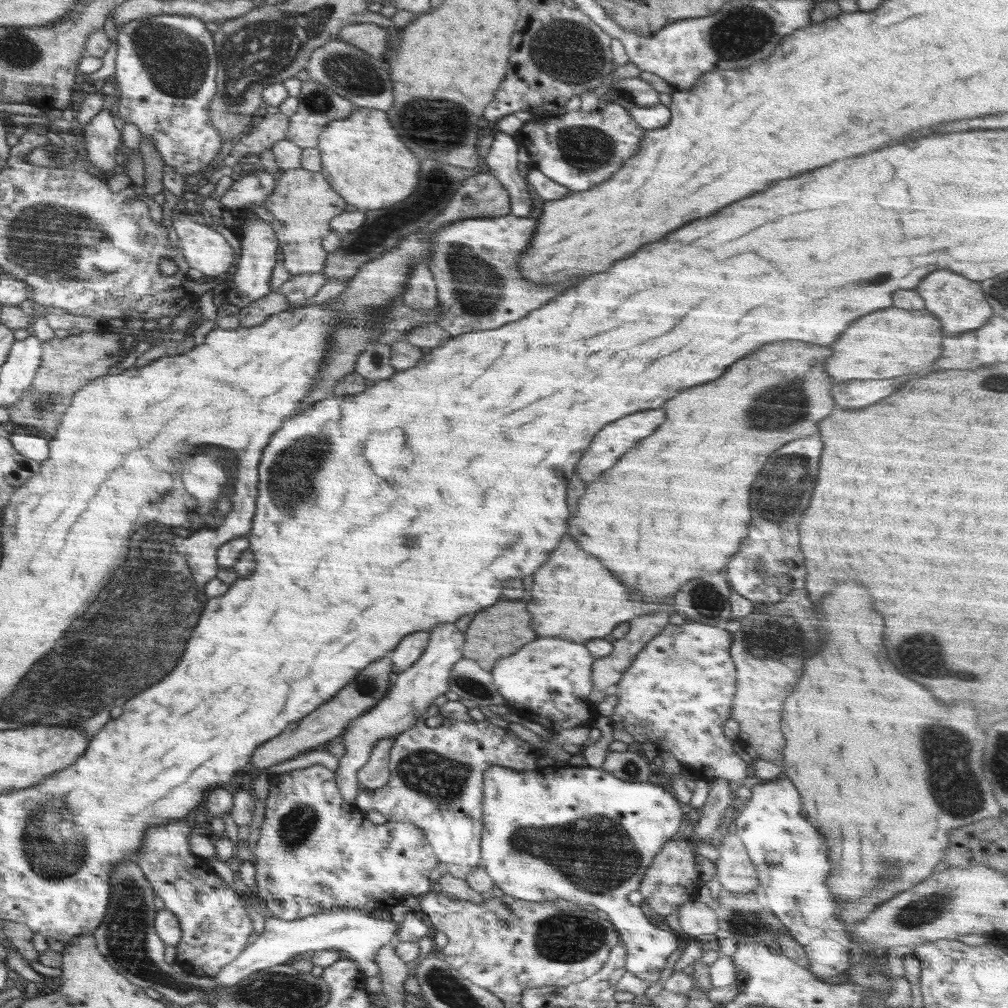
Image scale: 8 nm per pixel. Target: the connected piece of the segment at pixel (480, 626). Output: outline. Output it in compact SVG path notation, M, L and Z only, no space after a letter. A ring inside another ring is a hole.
M500 599L494 606L480 609L473 615L473 620L466 628L463 658L476 660L484 670L492 669L492 664L502 657L518 652L525 644L536 640L536 632L530 628L530 612L522 600Z

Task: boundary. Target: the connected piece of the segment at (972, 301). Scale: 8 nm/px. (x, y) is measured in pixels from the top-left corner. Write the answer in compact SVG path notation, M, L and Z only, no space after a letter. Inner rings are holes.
M946 270L932 272L930 276L926 276L922 280L922 284L918 284L916 290L926 302L925 309L932 312L940 322L944 337L973 332L986 324L994 314L991 306L984 300L980 286L976 282L970 282L970 280L954 274L954 272L946 272Z

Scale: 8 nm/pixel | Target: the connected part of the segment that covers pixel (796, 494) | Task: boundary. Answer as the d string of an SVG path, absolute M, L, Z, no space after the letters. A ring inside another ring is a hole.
M814 434L808 438L792 440L768 456L768 462L760 470L750 490L752 520L748 526L748 536L742 539L740 548L724 568L731 594L738 594L760 607L782 602L786 600L786 592L804 588L806 570L798 546L798 524L816 486L820 452L822 442L820 436ZM774 574L790 574L794 576L794 582L790 586L778 588L772 584Z

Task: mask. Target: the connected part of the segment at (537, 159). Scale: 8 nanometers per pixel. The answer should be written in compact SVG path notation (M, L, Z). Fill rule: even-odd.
M609 101L604 109L595 111L580 109L556 116L537 114L531 121L524 122L514 138L526 148L532 165L542 174L570 190L582 192L616 174L622 164L638 152L646 131L627 109Z

